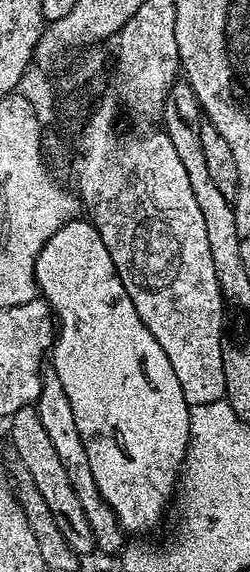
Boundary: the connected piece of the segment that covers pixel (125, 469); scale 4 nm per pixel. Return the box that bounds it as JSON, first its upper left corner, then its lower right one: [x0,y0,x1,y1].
[36,220,190,531]

